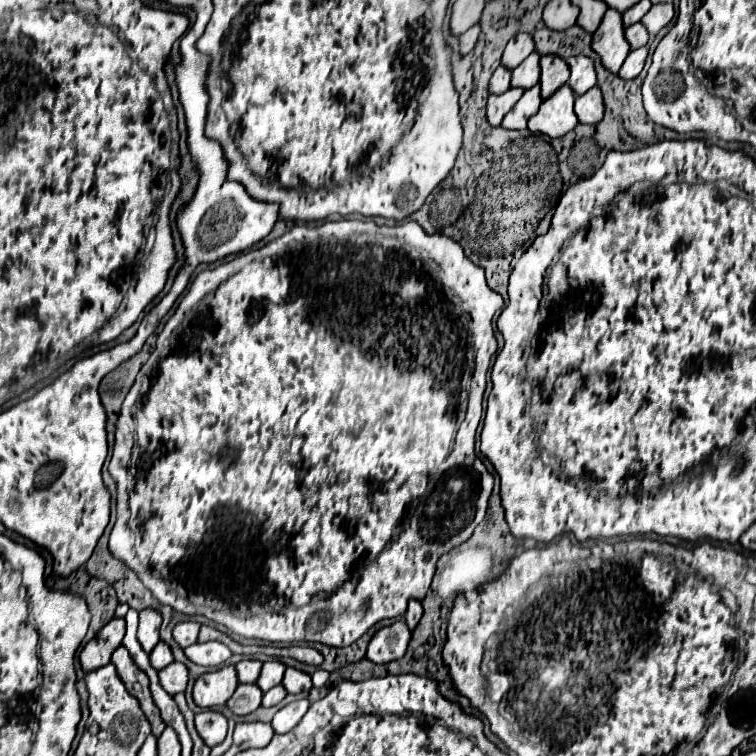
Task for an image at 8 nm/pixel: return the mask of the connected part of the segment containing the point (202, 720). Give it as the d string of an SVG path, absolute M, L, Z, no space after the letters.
M212 710L200 712L200 714L196 714L194 724L196 724L196 730L198 730L200 738L208 746L220 744L226 738L228 722L226 722L226 718L220 712L212 712Z

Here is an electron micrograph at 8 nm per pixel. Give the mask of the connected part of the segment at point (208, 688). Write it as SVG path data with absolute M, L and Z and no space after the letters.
M224 666L214 672L202 674L194 682L194 702L200 708L212 708L226 704L238 686L238 676L234 666Z

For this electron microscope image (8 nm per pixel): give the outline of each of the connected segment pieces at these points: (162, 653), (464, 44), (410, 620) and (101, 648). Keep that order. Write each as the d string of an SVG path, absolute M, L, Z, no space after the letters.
M158 642L156 648L150 652L150 664L152 664L152 668L162 670L162 668L166 668L172 662L174 662L174 658L172 658L170 646L164 644L164 642Z
M476 24L476 26L470 28L466 34L460 36L460 56L466 56L466 54L474 48L474 44L476 44L476 40L478 40L478 34L480 34L480 26Z
M410 600L408 602L408 610L404 614L404 622L408 624L410 630L414 630L416 624L420 622L420 618L422 618L422 604L418 600Z
M122 618L110 620L94 640L90 640L80 652L80 662L84 672L92 672L110 662L112 652L122 644L126 632L126 622Z

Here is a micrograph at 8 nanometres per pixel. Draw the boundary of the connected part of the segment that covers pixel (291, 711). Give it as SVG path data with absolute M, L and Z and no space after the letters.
M294 700L288 706L284 706L282 710L278 710L276 716L272 718L274 732L276 734L290 732L302 720L302 716L308 712L308 706L310 706L308 700Z

